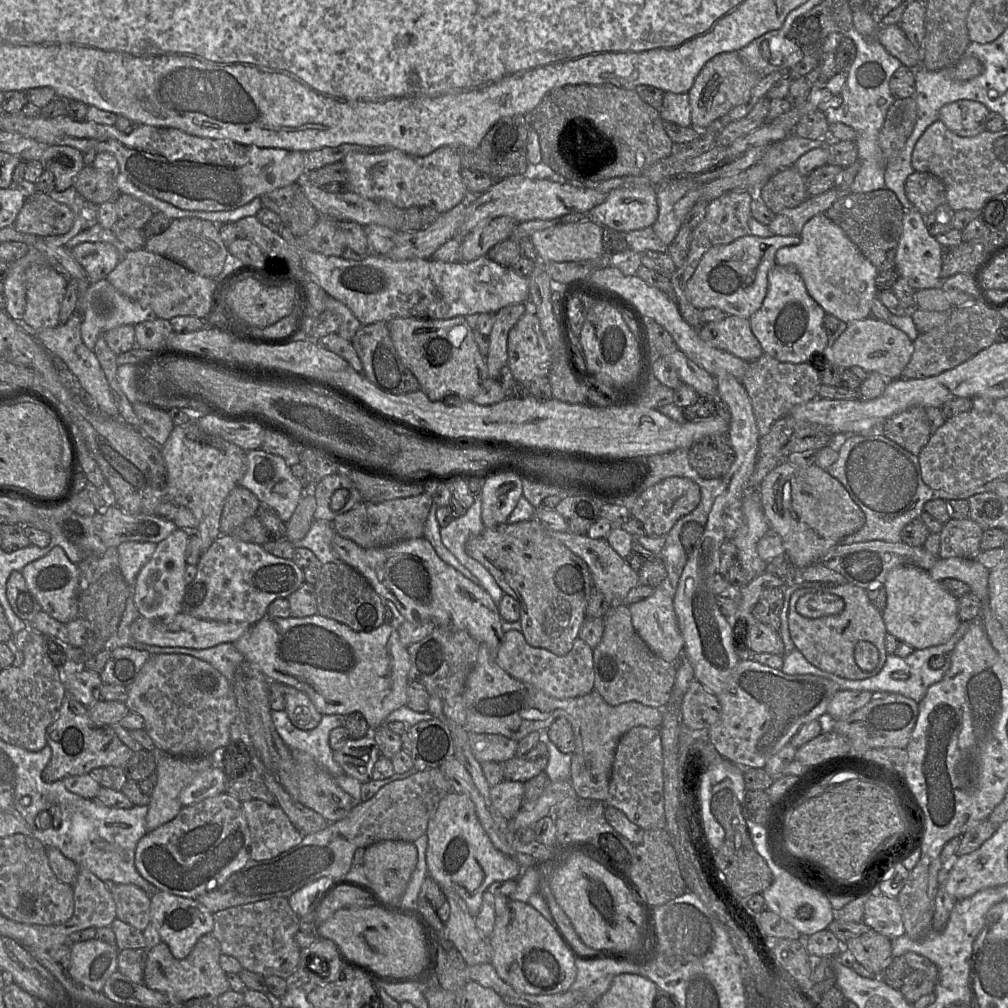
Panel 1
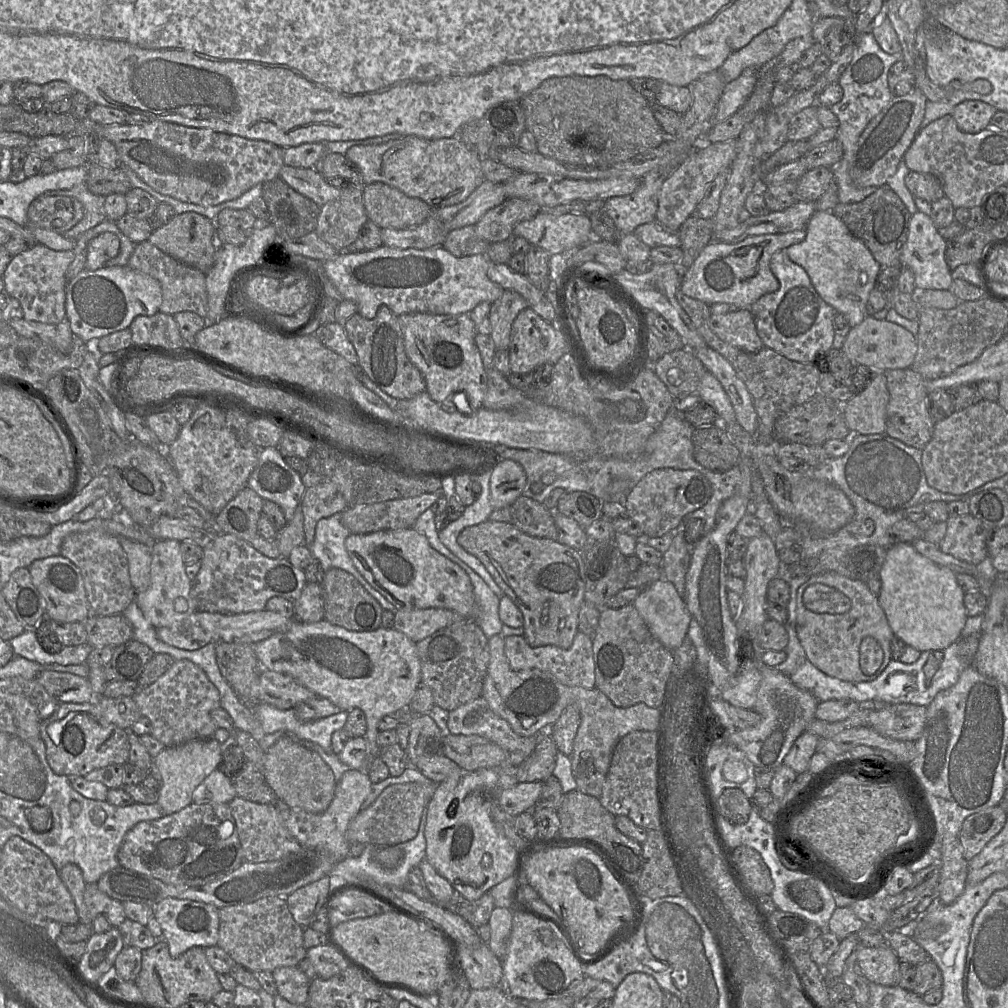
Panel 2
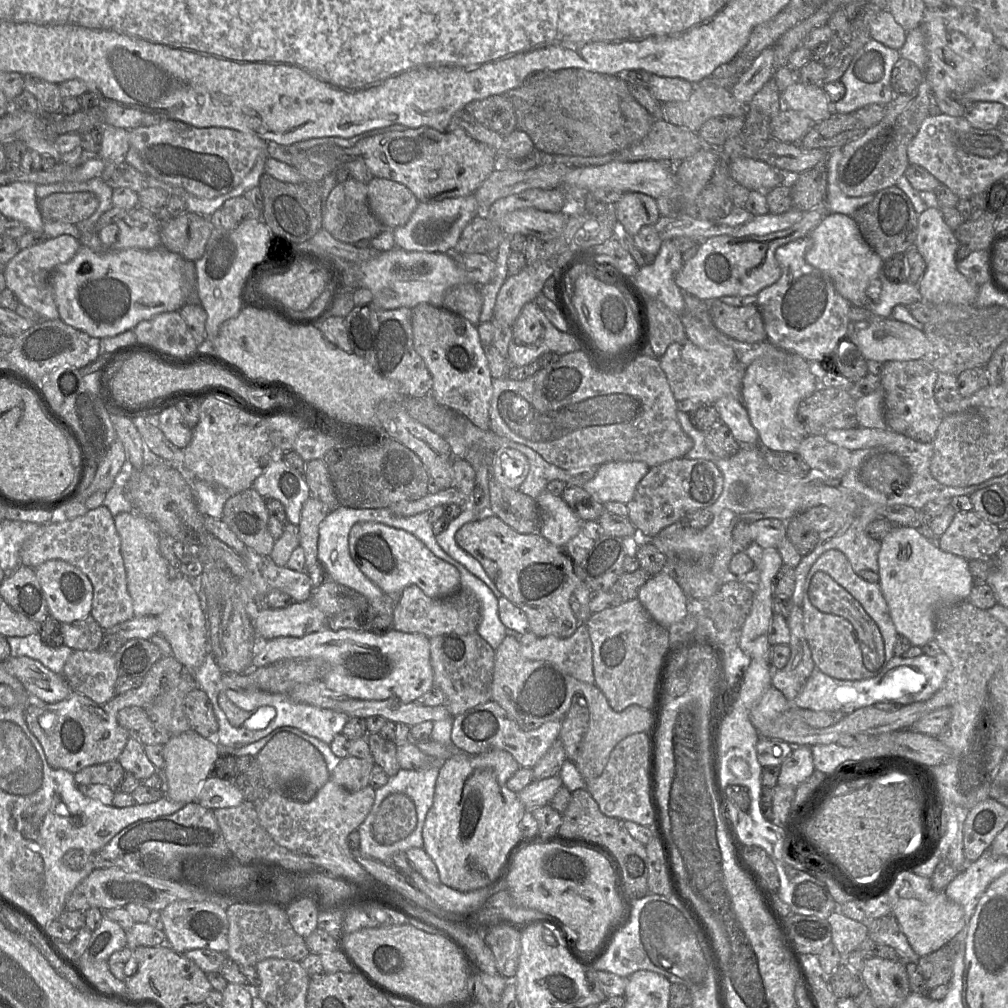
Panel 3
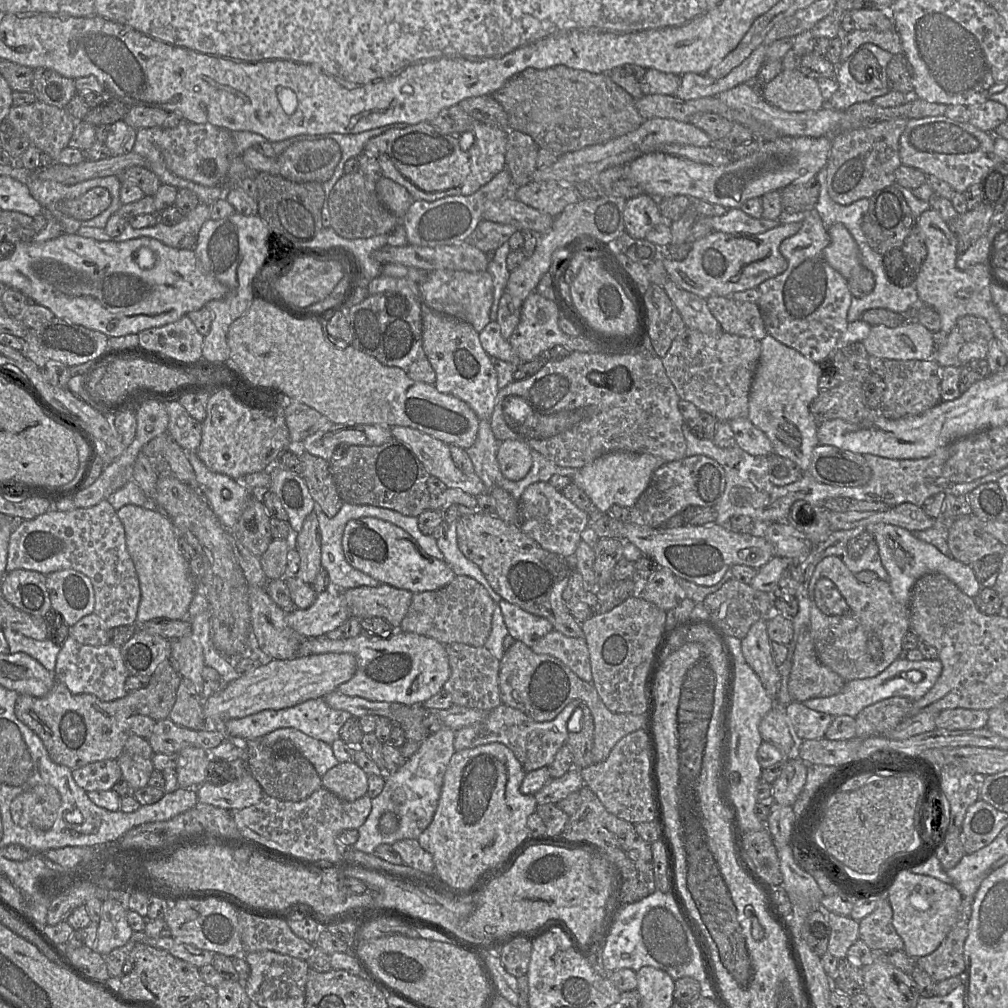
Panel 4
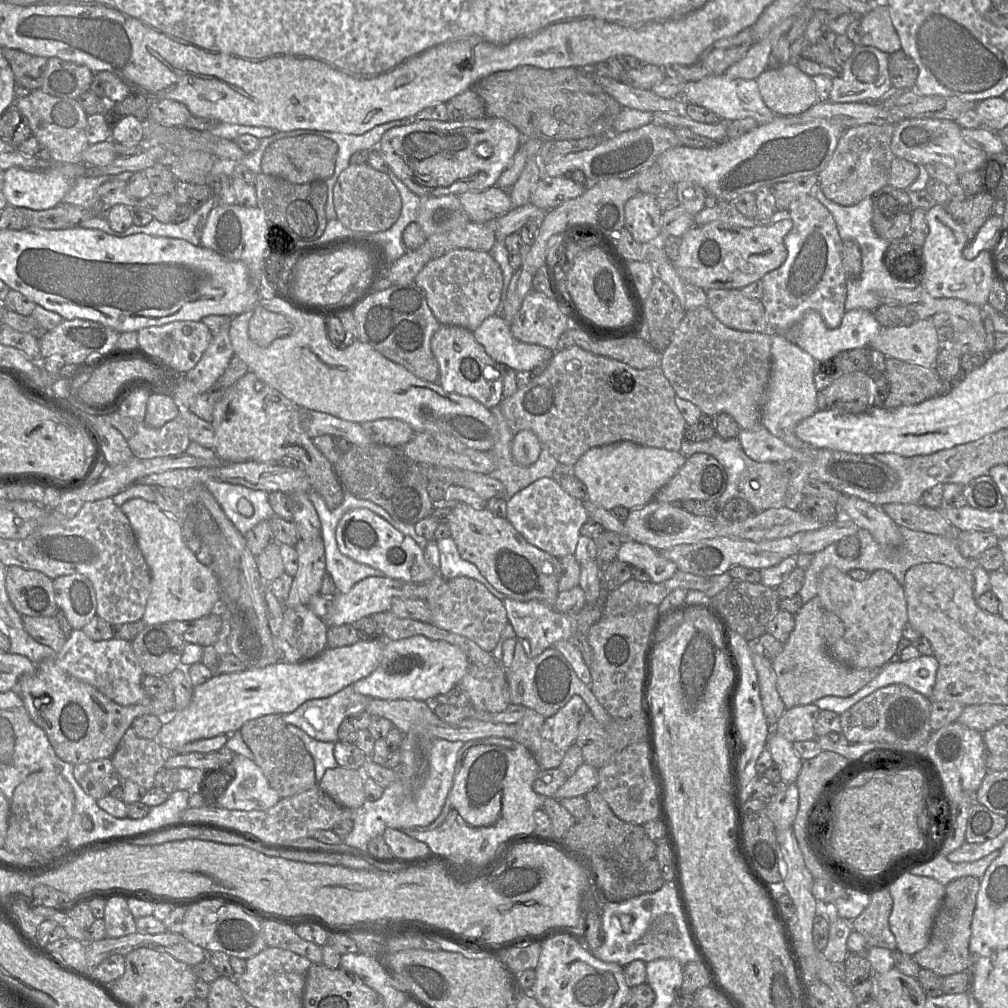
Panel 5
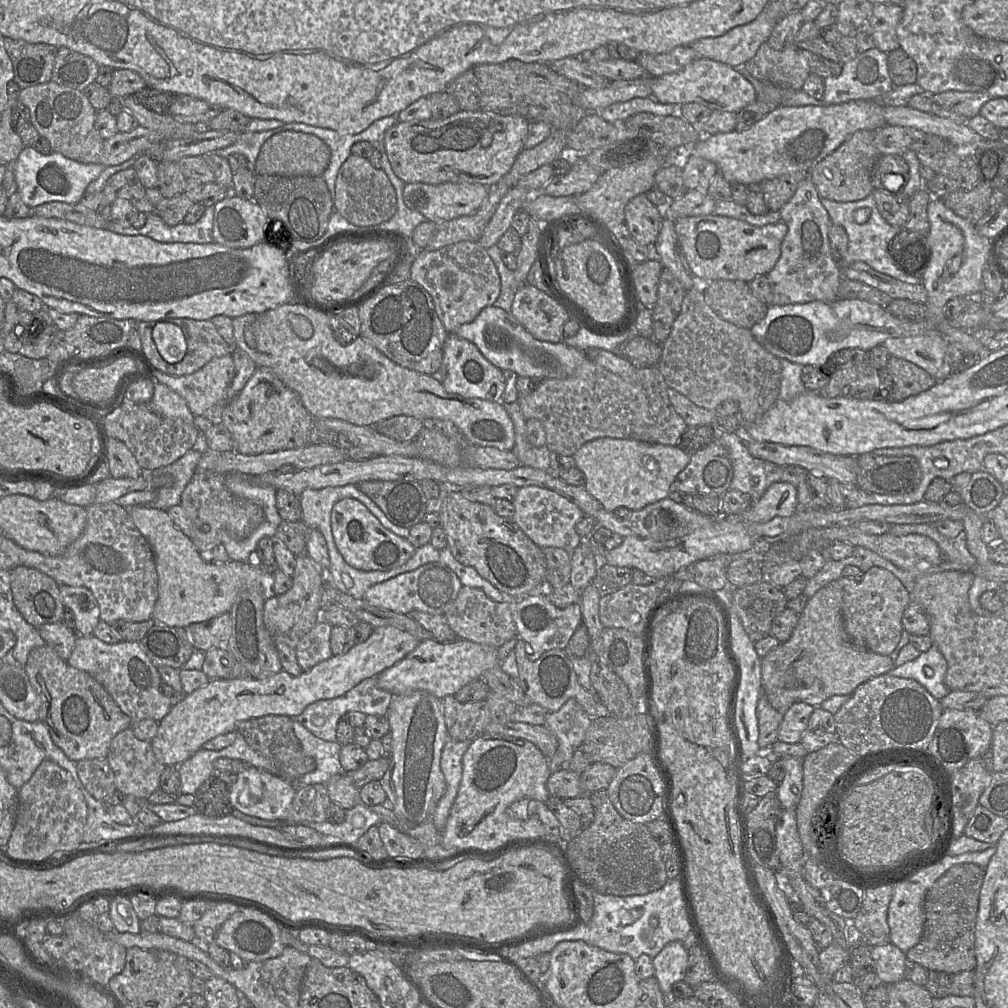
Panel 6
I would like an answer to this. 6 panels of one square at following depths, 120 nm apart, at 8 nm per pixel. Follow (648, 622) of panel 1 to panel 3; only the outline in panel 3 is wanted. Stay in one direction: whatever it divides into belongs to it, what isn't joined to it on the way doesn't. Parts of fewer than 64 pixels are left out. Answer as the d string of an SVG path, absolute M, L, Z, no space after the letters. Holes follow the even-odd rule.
M666 572L653 575L640 588L637 599L660 625L669 628L689 613L689 600Z

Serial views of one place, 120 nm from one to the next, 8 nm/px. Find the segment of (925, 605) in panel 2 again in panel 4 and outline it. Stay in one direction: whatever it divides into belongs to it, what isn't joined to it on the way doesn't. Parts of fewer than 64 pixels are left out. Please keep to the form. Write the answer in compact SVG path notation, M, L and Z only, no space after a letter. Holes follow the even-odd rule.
M885 523L867 525L865 530L873 535L874 541L877 543L881 562L889 575L892 593L902 605L908 607L916 581L922 576L931 573L946 576L969 597L974 598L980 592L982 587L971 565L944 555L934 545L916 538L911 531Z

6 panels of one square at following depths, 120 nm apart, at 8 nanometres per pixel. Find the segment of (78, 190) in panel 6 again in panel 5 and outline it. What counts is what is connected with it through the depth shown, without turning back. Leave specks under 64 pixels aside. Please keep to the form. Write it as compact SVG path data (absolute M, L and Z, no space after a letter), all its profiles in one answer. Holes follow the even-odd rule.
M11 167L5 171L3 193L8 205L47 210L62 202L75 180L51 169L29 171Z

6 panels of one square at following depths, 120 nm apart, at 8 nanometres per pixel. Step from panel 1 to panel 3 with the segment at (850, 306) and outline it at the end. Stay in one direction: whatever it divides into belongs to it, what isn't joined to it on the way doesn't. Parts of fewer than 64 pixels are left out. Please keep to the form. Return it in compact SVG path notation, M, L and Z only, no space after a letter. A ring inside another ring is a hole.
M827 213L821 222L809 234L809 249L805 260L812 267L826 274L833 282L837 292L853 306L864 307L864 294L869 283L879 277L883 260L862 238L855 222L850 216L840 213Z

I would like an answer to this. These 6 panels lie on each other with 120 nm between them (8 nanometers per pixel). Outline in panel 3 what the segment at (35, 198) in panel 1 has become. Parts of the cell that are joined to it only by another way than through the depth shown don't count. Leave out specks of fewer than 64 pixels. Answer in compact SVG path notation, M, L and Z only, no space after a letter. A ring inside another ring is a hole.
M57 192L38 200L45 220L76 224L89 218L98 208L99 199L92 192Z

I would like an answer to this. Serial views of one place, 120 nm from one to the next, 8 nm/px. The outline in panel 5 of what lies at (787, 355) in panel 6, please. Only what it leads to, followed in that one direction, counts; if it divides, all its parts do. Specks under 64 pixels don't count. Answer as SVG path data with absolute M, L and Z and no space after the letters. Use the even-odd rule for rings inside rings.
M855 309L846 311L839 327L831 329L825 324L821 314L817 311L808 311L802 319L786 332L776 332L796 344L810 354L823 368L829 368L831 359L838 353L855 348L867 347L882 330L882 326L875 319L873 311Z

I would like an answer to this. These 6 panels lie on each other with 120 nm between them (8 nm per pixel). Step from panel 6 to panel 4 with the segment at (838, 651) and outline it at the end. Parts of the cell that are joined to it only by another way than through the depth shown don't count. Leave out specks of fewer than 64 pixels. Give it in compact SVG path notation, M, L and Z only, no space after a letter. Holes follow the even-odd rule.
M810 630L803 632L794 648L788 690L793 701L829 697L843 689L846 680L822 665L815 652Z

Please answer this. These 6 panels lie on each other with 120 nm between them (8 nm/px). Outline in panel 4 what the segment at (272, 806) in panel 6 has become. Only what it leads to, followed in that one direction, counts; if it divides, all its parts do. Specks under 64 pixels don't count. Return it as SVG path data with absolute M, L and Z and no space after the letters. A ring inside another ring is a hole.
M251 773L222 785L203 782L195 791L198 802L228 811L250 807L264 797L260 784Z

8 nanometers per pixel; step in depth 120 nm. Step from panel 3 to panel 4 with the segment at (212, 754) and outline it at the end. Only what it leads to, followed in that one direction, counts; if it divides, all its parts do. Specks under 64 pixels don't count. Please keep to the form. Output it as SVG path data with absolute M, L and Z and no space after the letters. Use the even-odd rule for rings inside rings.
M187 747L178 753L176 767L178 787L196 789L205 782L207 767L211 761L210 750Z

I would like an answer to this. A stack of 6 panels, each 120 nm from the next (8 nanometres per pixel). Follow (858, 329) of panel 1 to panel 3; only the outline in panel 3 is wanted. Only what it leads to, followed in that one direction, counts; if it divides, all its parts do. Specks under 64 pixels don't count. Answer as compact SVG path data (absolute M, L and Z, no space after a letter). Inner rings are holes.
M874 317L858 331L851 341L866 360L885 363L888 361L910 361L922 359L927 352L927 338L923 330L891 318Z

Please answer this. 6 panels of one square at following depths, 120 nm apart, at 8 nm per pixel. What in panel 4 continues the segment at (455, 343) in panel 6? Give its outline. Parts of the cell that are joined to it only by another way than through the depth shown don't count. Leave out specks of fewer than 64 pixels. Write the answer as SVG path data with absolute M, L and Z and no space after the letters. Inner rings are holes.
M423 304L422 345L436 373L437 391L459 398L471 407L479 420L490 421L499 391L497 372L473 326Z

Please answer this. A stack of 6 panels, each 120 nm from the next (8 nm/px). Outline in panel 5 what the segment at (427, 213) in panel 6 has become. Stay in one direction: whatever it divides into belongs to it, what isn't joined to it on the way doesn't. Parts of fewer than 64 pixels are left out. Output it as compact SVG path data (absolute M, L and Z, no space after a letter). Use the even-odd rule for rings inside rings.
M496 185L481 192L465 192L458 197L469 220L477 223L495 221L514 208L509 191Z

